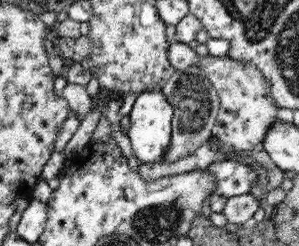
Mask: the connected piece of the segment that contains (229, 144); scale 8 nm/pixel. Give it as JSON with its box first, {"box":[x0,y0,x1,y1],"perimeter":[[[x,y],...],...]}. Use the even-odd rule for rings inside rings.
{"box":[168,41,276,151],"perimeter":[[[172,41],[168,47],[168,62],[175,70],[186,69],[190,65],[197,65],[209,76],[210,83],[218,92],[220,104],[217,122],[214,127],[214,136],[219,143],[229,151],[262,151],[262,139],[266,135],[266,129],[276,119],[276,104],[270,98],[270,90],[267,89],[266,78],[262,72],[250,62],[238,62],[230,57],[215,56],[199,57],[194,49],[187,44]]]}

